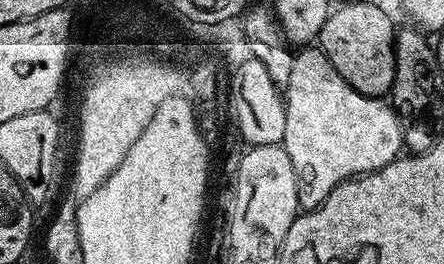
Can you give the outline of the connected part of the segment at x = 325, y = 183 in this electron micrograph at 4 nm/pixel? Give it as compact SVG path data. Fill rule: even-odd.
M304 47L301 49L304 50L301 53L297 52L292 62L290 83L286 90L286 100L284 103L284 110L286 111L286 135L282 144L286 155L290 155L290 163L294 163L294 175L296 176L296 186L298 187L300 209L307 211L309 209L317 209L326 199L326 195L330 195L330 191L334 191L334 187L338 187L344 181L349 181L351 177L361 177L363 173L373 173L395 161L398 154L404 149L404 130L401 118L387 100L378 97L367 97L359 93L354 87L350 87L350 83L346 83L346 79L342 79L342 75L338 75L336 68L329 63L327 55L319 48Z

